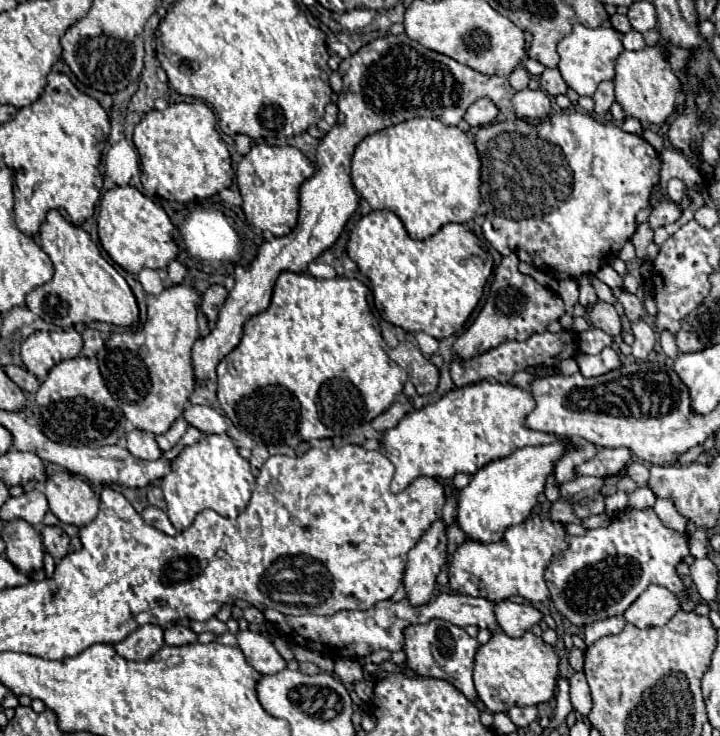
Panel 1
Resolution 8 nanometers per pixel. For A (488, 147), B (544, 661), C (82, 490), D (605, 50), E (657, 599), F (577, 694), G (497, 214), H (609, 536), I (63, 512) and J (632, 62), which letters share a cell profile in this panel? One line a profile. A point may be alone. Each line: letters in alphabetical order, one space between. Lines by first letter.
A G
B
C I
D
E
F
H
J

